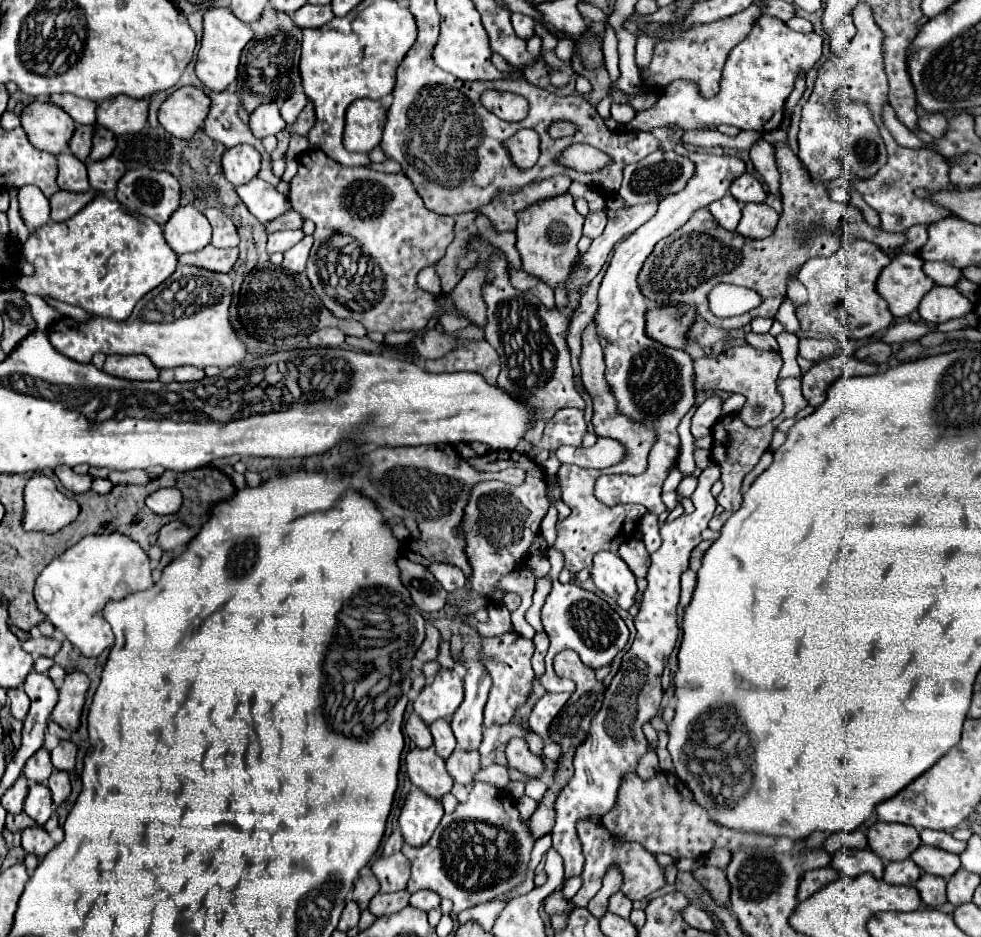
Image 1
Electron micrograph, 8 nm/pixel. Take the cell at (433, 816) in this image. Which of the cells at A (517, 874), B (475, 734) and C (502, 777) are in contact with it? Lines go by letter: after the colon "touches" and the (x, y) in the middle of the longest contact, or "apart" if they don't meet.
A: touches (429, 839)
B: apart
C: apart

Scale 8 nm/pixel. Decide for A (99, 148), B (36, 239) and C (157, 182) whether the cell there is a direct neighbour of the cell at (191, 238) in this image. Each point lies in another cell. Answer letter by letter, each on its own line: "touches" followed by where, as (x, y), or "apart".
A: apart
B: touches (167, 243)
C: touches (173, 213)

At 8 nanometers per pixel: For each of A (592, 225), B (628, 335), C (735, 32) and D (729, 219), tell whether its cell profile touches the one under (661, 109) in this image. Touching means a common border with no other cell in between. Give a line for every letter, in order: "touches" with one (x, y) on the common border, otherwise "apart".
A: apart
B: touches (675, 125)
C: touches (727, 57)
D: apart

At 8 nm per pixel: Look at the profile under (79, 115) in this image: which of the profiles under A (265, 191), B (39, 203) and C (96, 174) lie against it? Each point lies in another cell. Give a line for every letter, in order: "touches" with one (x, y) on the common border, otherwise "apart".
A: apart
B: apart
C: apart

